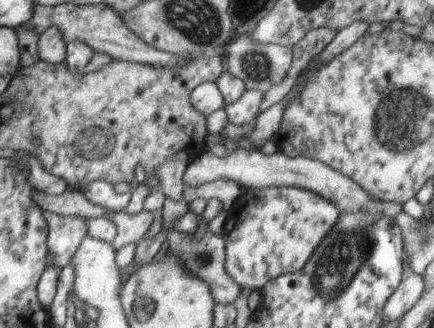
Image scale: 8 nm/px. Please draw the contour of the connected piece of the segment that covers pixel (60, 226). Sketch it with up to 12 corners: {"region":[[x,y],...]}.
{"region":[[45,212],[52,262],[63,269],[87,228],[83,217]]}

